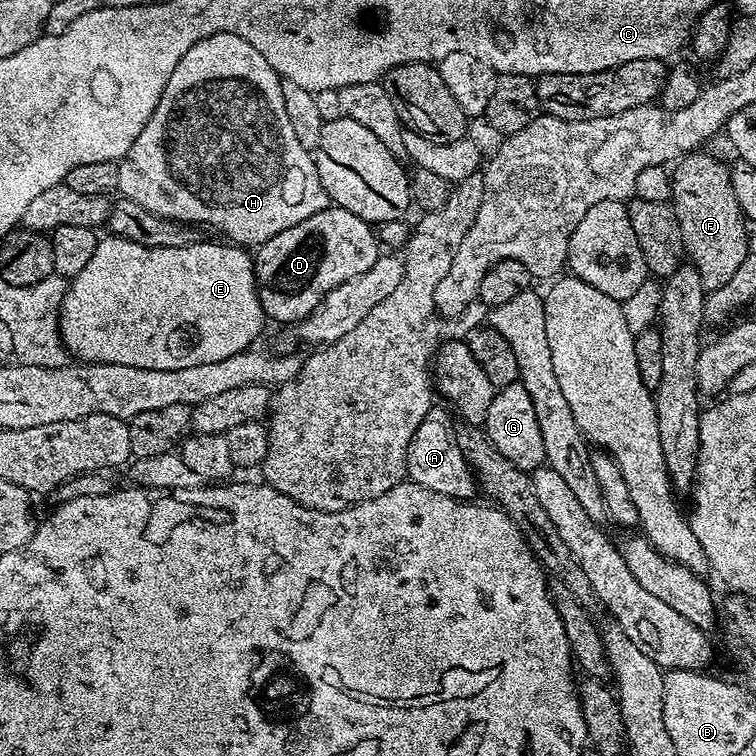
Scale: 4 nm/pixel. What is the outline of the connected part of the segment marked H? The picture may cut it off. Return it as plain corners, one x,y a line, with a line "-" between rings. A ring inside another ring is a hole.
216,32
213,36
202,38
186,54
182,54
182,62
174,66
174,74
170,74
170,82
166,82
166,90
162,98
158,98
158,106
154,106
154,114
150,114
150,122
142,126
142,134
134,138
134,146
119,161
118,189
119,195
126,200
138,202
138,206
146,206
150,214
158,214
164,220
176,220
179,224
194,224
203,226
205,229
213,228
216,232
221,232
225,241
236,246
259,246
274,234
282,234
290,226
298,226
302,218
310,218
310,214
318,214
318,210
329,207
330,201
322,182
318,178
318,170
313,153
302,142
298,142
298,134
294,134
294,126
290,126
290,117
286,115
286,102
282,102
281,77
266,62
246,38
238,38
238,34
226,34

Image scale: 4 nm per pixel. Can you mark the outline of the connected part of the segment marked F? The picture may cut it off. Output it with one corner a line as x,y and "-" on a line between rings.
697,150
688,153
687,156
681,156
678,163
671,169
672,174
672,199
670,201
672,209
676,211
676,217
678,218
678,226
682,226
682,242
684,243
684,250
687,259
698,270
698,278
702,278
702,286
706,290
718,288
720,286
726,286
726,282
730,282
730,278
734,278
734,274
738,274
738,266
742,266
742,262
746,262
750,258
750,252
748,252
748,228
746,223
746,217
738,206
738,198
734,198
734,186
732,185
732,173
729,165
724,165
722,161
716,156
711,156
710,153
704,152
708,150

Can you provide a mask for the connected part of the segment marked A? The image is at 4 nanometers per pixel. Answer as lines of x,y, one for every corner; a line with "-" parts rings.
433,406
426,414
426,418
422,418
422,426
414,430
414,438
408,447
407,479
418,486
426,486
426,490
446,494
455,500
472,502
478,496
478,481
472,475
466,458
462,458
462,450
458,450
456,429
453,421
448,421
449,409
444,408

